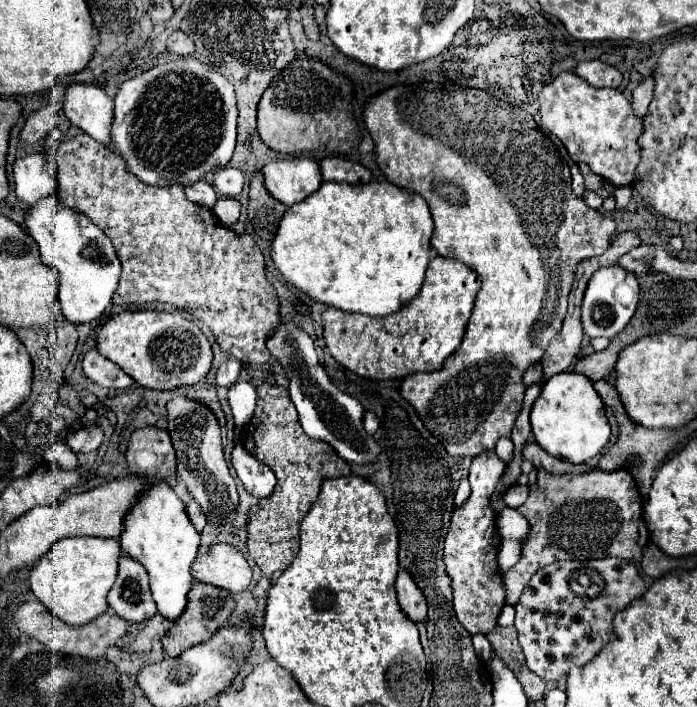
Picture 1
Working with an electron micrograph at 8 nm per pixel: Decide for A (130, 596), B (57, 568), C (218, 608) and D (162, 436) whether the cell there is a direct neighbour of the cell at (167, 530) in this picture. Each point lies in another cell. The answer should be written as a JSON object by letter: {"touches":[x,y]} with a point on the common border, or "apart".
{"A":{"touches":[148,576]},"B":{"touches":[119,545]},"C":{"touches":[186,602]},"D":{"touches":[161,481]}}

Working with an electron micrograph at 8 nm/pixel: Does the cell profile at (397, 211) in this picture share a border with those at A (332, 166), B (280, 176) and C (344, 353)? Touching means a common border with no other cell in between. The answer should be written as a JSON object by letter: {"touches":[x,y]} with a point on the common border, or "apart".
{"A":{"touches":[348,183]},"B":{"touches":[308,195]},"C":{"touches":[390,313]}}

